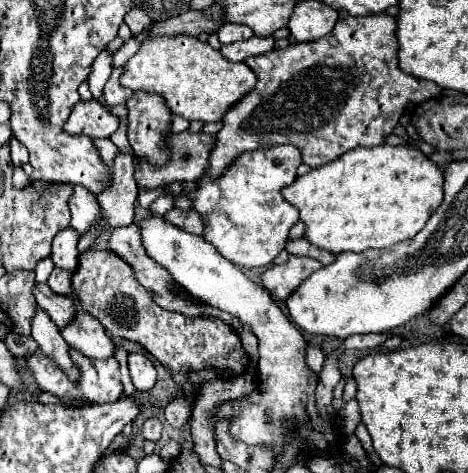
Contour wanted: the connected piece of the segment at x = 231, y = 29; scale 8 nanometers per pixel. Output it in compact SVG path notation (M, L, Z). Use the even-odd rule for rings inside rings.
M224 24L224 26L220 26L220 30L216 34L218 34L218 40L222 44L232 44L238 40L250 40L254 36L254 32L242 24Z

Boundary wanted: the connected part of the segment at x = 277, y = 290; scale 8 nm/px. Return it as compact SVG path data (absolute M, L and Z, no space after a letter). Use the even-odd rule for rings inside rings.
M290 256L288 262L284 262L280 266L270 266L260 276L260 282L272 296L286 300L302 284L302 280L306 280L318 268L322 268L322 264L318 260Z

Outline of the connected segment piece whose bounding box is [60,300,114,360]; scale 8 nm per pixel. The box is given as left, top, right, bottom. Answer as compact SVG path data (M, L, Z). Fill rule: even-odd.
M76 302L76 310L78 310L78 318L76 322L68 324L68 328L60 330L64 340L78 350L82 356L90 358L90 360L108 360L114 356L114 344L112 340L106 336L102 324L94 318L88 316L88 312L84 312L80 308L80 302Z

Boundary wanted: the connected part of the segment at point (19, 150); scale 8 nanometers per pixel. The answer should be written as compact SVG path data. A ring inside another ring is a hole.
M14 136L10 138L10 150L12 150L12 162L14 166L22 166L28 162L28 150L24 148L24 144L20 144L20 140L16 140Z

